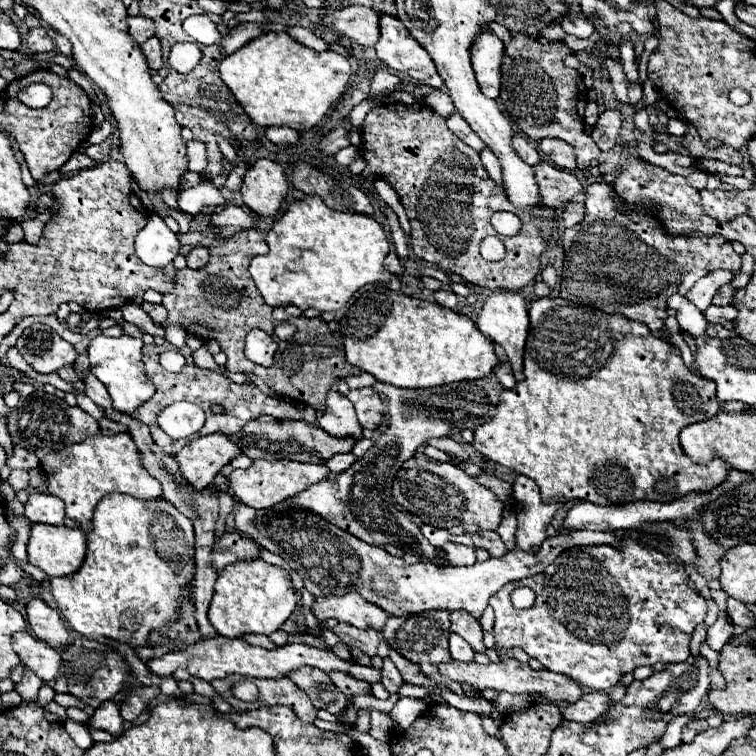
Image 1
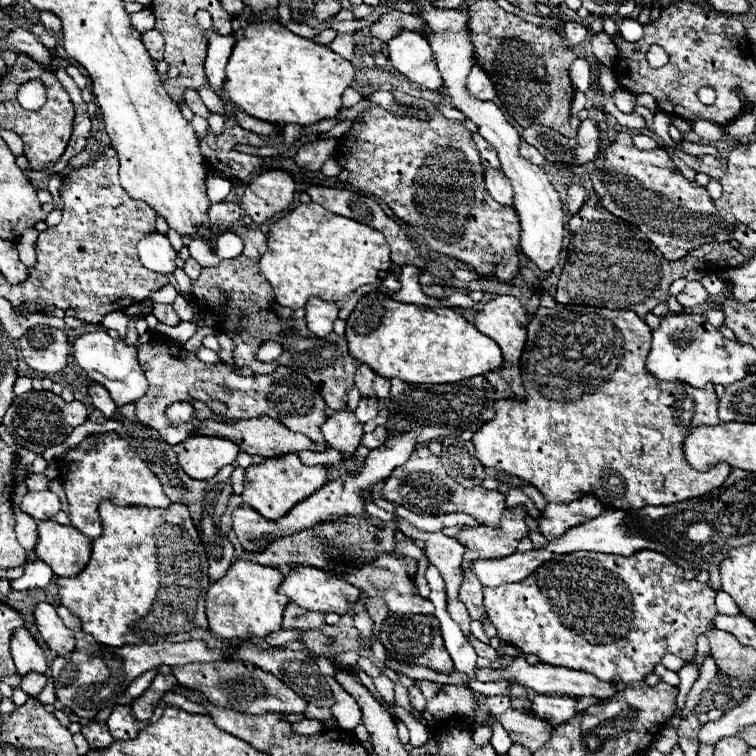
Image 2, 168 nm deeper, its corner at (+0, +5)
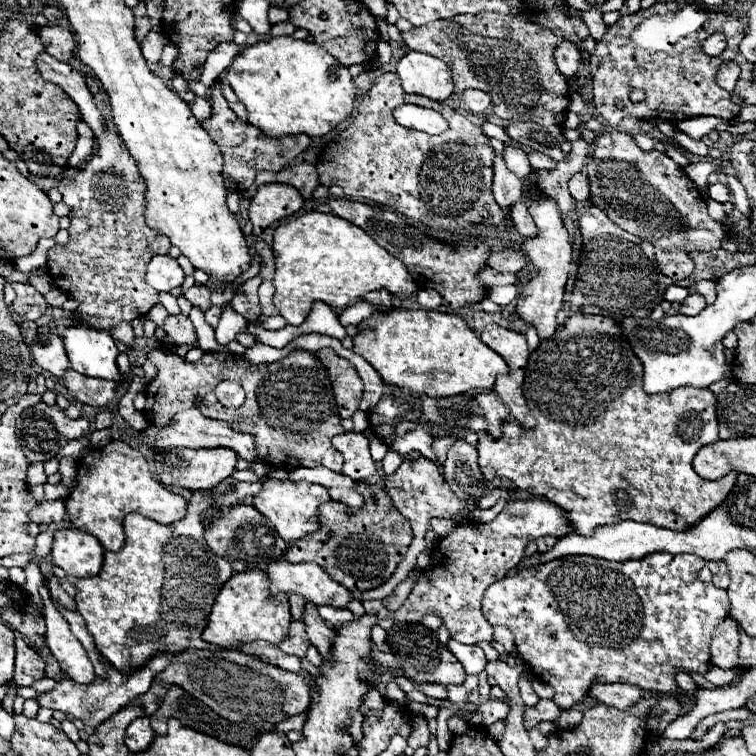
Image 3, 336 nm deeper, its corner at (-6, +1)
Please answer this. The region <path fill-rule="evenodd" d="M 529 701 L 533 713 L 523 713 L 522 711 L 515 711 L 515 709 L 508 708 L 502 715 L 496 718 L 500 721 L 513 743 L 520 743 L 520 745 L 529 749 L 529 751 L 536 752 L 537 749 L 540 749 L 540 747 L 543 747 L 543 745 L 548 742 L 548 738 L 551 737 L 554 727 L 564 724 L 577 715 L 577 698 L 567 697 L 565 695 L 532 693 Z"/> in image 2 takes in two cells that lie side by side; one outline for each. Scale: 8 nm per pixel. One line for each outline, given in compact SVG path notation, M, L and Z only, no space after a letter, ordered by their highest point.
M532 693L529 697L531 710L544 719L552 728L564 724L577 715L577 698L565 695L544 695Z
M508 708L496 718L513 743L520 743L531 752L543 747L552 735L552 726L533 713L523 713Z

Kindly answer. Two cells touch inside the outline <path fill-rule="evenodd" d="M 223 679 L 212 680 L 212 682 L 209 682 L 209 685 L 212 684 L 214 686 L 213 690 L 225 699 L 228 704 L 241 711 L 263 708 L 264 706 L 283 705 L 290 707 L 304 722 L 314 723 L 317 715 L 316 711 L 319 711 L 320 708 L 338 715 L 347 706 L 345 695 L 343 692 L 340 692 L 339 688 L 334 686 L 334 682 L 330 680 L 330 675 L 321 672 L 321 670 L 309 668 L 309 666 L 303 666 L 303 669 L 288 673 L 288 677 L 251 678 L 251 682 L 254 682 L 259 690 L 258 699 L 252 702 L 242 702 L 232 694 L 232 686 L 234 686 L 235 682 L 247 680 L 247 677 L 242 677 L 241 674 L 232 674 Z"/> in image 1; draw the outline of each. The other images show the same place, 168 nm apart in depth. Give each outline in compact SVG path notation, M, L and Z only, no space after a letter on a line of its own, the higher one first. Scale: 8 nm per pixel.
M303 666L303 669L288 673L288 677L308 694L318 711L324 708L338 715L347 706L343 692L334 686L330 675L321 670Z
M232 674L223 679L212 680L209 685L212 684L214 686L213 690L233 708L249 711L264 706L283 705L290 707L304 722L314 723L315 721L317 709L314 703L312 703L308 694L289 677L251 678L251 682L254 682L259 690L258 699L252 702L242 702L232 694L232 686L235 682L247 680L247 677L242 677L241 674Z

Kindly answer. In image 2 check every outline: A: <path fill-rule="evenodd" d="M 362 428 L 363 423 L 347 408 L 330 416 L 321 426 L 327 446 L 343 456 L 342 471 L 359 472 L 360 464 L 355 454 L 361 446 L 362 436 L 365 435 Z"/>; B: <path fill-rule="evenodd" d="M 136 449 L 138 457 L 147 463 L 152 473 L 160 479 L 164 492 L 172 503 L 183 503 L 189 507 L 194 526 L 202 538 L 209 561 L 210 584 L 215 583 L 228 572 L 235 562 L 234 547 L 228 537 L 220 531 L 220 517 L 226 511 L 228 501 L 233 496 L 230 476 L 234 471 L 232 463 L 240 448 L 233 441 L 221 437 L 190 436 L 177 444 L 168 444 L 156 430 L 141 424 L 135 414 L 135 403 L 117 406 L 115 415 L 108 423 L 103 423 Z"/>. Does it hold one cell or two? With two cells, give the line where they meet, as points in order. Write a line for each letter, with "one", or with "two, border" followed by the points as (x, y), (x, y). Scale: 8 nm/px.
A: one
B: two, border (172, 445), (178, 467), (192, 478), (207, 479), (225, 465), (231, 464)

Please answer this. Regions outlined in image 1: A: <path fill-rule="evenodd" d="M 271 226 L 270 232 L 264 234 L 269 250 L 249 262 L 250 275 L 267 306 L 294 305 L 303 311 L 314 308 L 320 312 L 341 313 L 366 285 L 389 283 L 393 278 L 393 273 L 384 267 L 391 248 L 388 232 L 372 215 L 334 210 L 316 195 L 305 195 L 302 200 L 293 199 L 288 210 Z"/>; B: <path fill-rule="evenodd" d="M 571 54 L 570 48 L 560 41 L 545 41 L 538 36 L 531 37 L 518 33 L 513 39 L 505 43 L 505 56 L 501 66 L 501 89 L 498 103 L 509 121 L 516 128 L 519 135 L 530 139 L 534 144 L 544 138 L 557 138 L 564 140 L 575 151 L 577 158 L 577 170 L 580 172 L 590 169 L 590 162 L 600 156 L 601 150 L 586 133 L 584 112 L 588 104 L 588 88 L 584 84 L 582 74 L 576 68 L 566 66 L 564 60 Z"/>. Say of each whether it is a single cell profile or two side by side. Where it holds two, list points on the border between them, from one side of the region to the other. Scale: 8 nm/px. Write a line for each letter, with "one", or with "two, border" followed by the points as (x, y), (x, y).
A: one
B: one

